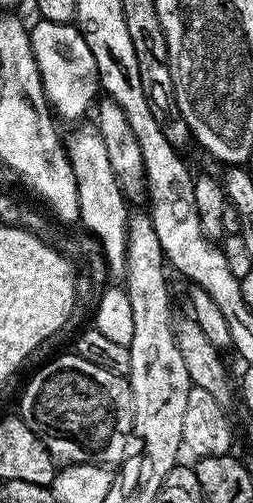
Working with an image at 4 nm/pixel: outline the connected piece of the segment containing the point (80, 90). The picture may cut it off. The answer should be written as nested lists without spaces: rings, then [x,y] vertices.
[[[49,27],[45,38],[39,41],[37,60],[44,66],[41,78],[45,81],[52,112],[58,118],[66,117],[67,120],[73,121],[76,117],[83,116],[88,109],[90,112],[98,96],[96,93],[99,93],[95,84],[95,55],[91,55],[91,47],[87,47],[83,35],[78,33],[76,28]]]

